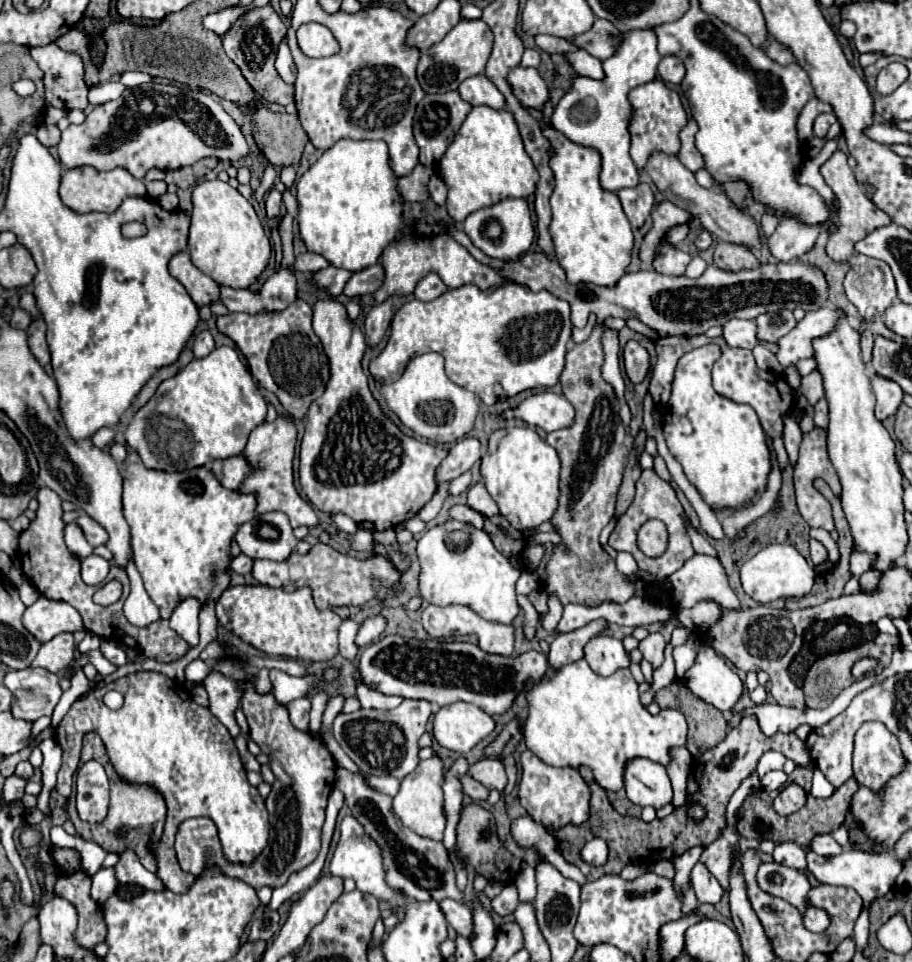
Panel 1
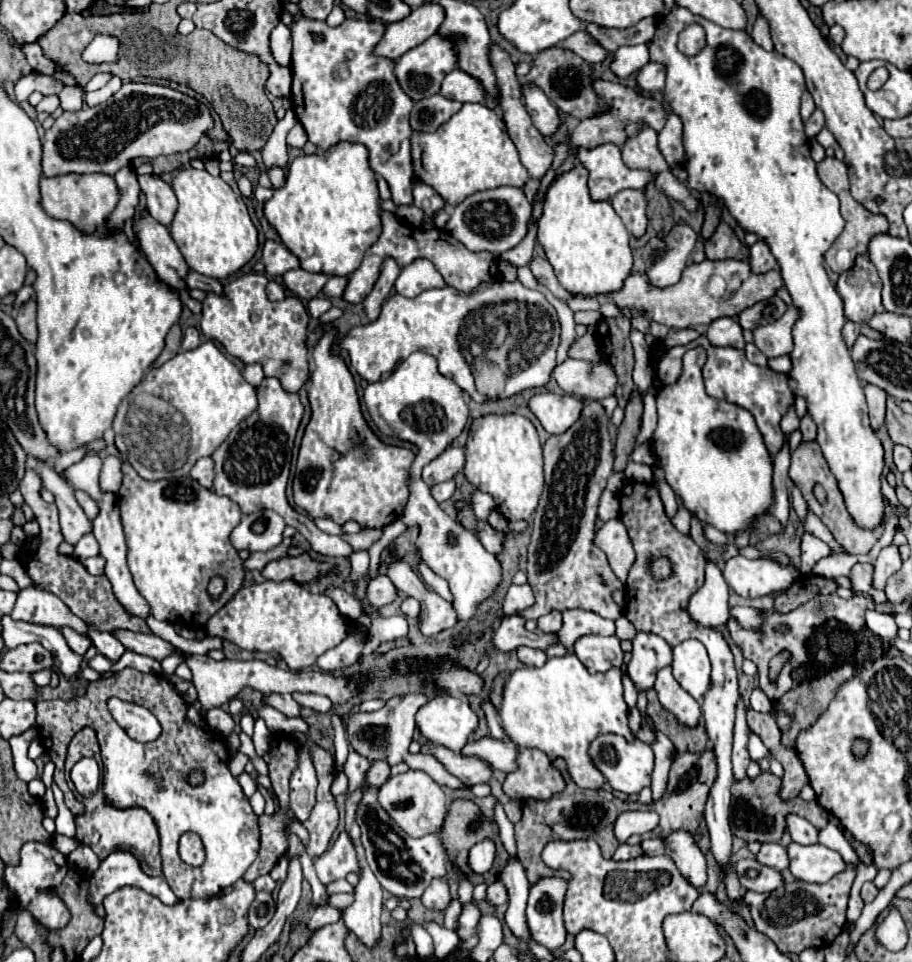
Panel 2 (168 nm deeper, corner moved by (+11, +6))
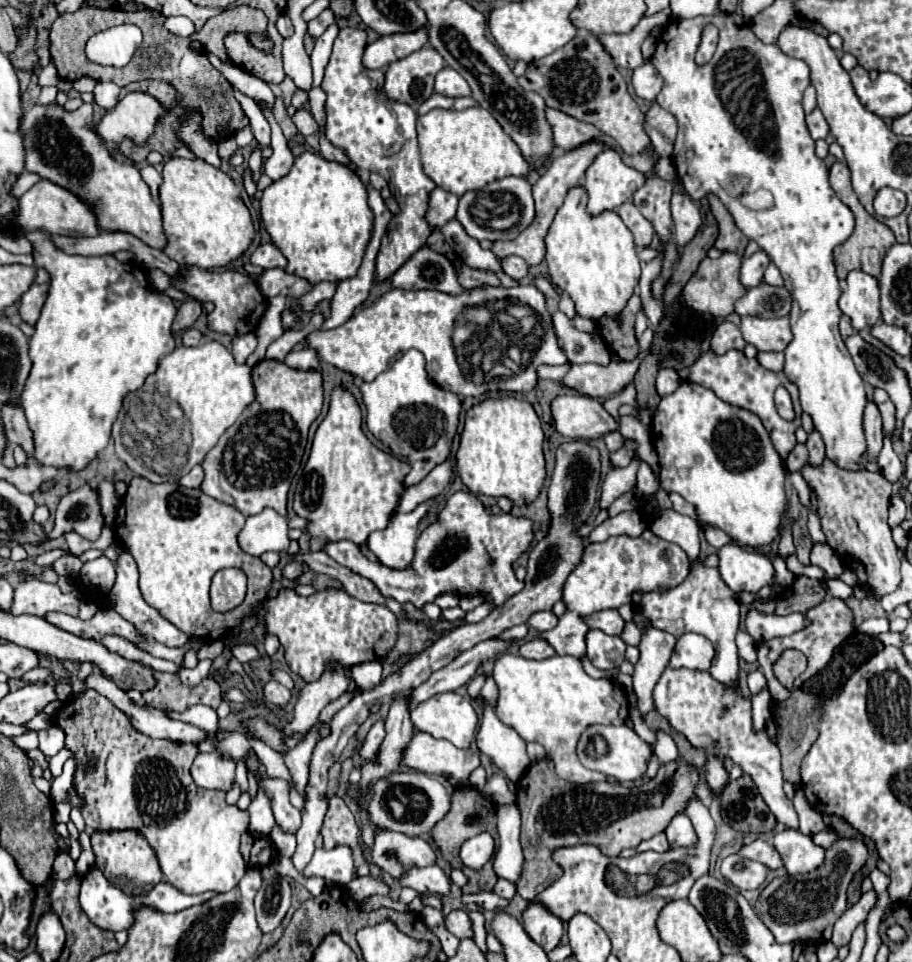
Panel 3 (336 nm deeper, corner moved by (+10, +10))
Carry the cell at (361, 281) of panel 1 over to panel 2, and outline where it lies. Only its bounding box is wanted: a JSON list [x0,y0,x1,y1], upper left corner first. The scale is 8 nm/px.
[323,276,347,298]

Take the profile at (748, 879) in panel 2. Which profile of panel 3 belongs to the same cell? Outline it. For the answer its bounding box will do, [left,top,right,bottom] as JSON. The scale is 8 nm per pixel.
[722,854,768,890]

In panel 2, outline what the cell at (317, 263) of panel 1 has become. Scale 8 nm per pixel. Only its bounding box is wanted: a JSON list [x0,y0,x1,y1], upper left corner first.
[261,240,299,276]

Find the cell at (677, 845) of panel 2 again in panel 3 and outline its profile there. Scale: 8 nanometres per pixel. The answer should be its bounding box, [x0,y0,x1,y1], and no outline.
[666,814,698,848]

